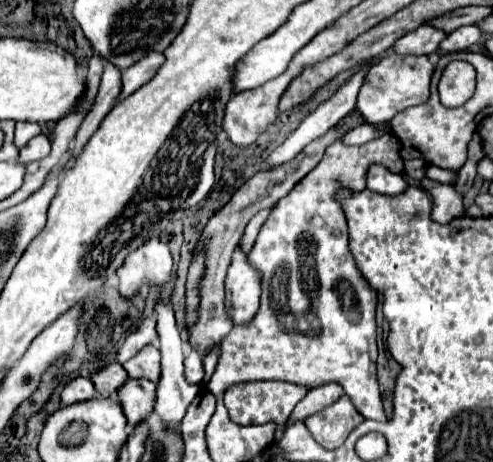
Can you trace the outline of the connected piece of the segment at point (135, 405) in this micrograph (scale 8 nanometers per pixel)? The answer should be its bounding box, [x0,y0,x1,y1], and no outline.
[117,377,155,427]

